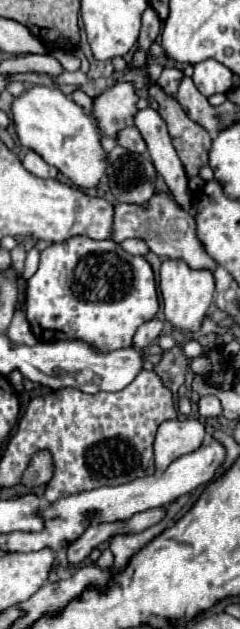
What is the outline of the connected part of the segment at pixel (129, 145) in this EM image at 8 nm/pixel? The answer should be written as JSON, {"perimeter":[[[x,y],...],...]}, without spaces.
{"perimeter":[[[135,125],[125,127],[125,131],[121,131],[121,135],[117,135],[117,145],[133,151],[133,153],[143,153],[145,151],[145,141],[139,135]]]}

